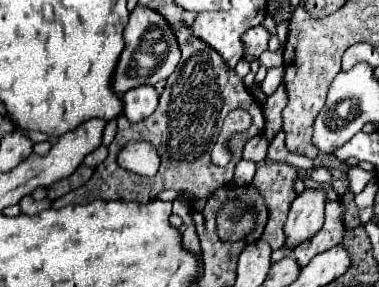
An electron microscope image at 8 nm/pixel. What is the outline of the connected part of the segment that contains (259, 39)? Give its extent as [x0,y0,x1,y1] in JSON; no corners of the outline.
[241,26,269,60]

